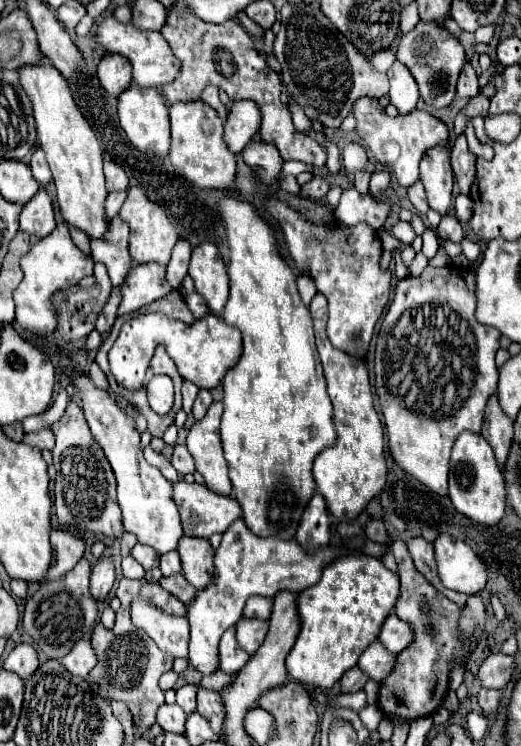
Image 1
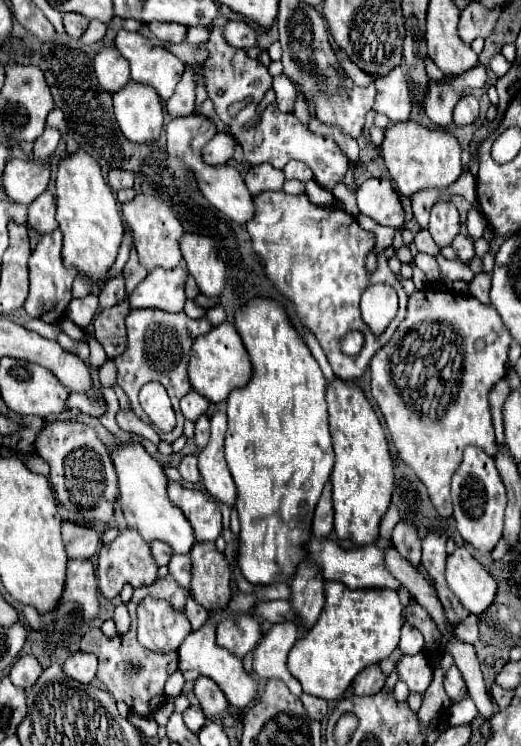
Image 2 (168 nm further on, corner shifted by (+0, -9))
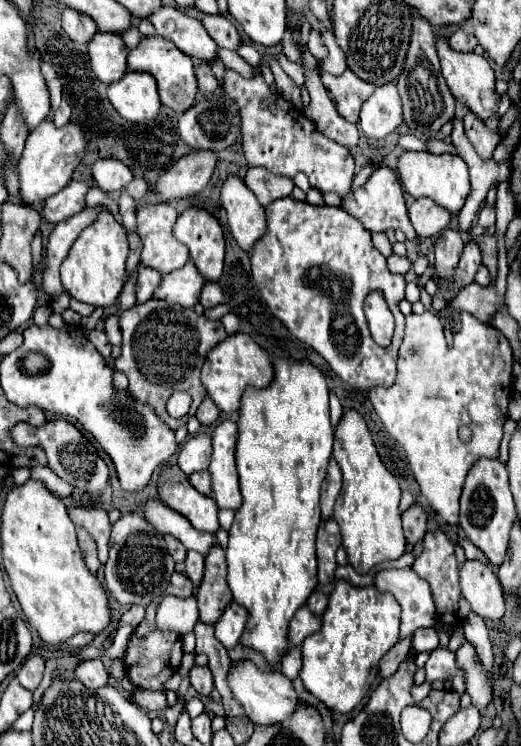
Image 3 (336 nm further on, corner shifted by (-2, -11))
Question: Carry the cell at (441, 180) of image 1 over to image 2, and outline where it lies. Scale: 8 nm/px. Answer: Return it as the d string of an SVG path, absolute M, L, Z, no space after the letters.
M439 204L431 210L431 222L429 222L429 234L433 236L435 244L439 248L451 246L453 238L459 234L461 230L461 222L459 222L459 212L453 204Z

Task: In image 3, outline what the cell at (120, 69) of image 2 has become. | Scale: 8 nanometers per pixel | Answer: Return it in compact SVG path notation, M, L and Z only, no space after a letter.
M97 32L89 42L91 68L105 84L113 84L127 74L127 54L129 48L123 44L119 34L113 32Z

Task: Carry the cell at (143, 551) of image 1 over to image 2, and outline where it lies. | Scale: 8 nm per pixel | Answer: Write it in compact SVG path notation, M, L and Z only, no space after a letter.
M157 540L157 542L151 544L151 550L153 550L153 556L155 556L157 566L167 566L169 564L169 558L173 556L173 550L171 550L169 544Z

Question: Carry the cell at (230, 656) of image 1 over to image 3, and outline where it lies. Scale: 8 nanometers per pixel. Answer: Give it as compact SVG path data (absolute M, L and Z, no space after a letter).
M231 602L227 606L227 610L223 612L223 616L219 618L219 622L215 624L217 640L227 650L239 646L239 640L241 640L241 636L245 632L247 622L249 622L249 612L243 606L239 606L237 602Z

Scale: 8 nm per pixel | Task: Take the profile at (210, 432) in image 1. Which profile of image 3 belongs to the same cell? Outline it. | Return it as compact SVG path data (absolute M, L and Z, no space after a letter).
M223 420L213 432L213 456L209 464L213 498L221 510L237 510L241 492L235 468L235 422Z

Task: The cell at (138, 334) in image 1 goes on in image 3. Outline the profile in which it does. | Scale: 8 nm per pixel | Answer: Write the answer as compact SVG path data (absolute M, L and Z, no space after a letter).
M237 332L227 336L227 340L219 342L211 352L207 352L207 360L201 370L201 382L207 390L207 394L215 400L215 404L223 412L235 412L239 408L241 394L247 386L255 388L265 388L269 386L273 378L273 366L269 354L247 334Z

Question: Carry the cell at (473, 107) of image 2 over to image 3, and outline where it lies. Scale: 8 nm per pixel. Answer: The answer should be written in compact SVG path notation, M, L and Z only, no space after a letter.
M471 112L465 114L463 118L465 122L465 134L471 140L471 144L475 146L477 154L483 160L491 160L493 158L493 150L499 144L499 132L497 130L489 130L477 116L471 116Z

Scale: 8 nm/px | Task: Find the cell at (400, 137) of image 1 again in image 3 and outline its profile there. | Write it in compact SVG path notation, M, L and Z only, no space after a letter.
M403 152L397 160L397 172L401 178L401 184L405 192L409 192L413 198L429 196L439 206L447 208L451 214L463 208L465 198L469 196L471 182L469 182L469 168L465 160L457 154L429 154L429 152Z

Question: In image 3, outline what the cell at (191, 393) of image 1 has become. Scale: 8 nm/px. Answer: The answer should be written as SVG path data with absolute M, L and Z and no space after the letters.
M207 396L207 398L201 402L199 412L197 412L195 416L197 416L197 420L199 420L201 424L209 426L209 424L213 424L213 422L219 418L219 408L217 408L217 404Z

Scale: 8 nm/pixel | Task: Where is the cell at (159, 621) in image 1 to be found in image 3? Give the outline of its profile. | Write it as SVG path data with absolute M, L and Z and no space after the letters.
M165 596L163 602L157 608L157 628L161 632L181 632L187 634L193 630L195 622L199 620L197 602L195 598L177 598L177 596Z

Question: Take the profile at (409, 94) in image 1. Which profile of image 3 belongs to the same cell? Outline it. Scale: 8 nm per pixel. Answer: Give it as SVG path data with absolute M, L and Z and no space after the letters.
M385 84L375 88L373 96L361 108L359 126L369 138L385 138L397 126L403 124L403 106L399 102L397 84Z

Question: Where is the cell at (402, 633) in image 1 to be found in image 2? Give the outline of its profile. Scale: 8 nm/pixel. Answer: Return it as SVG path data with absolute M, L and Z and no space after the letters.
M405 622L403 628L401 628L399 648L403 650L403 654L417 654L417 652L421 652L421 650L425 648L425 644L423 644L423 634L421 634L415 626L411 626L411 624Z

